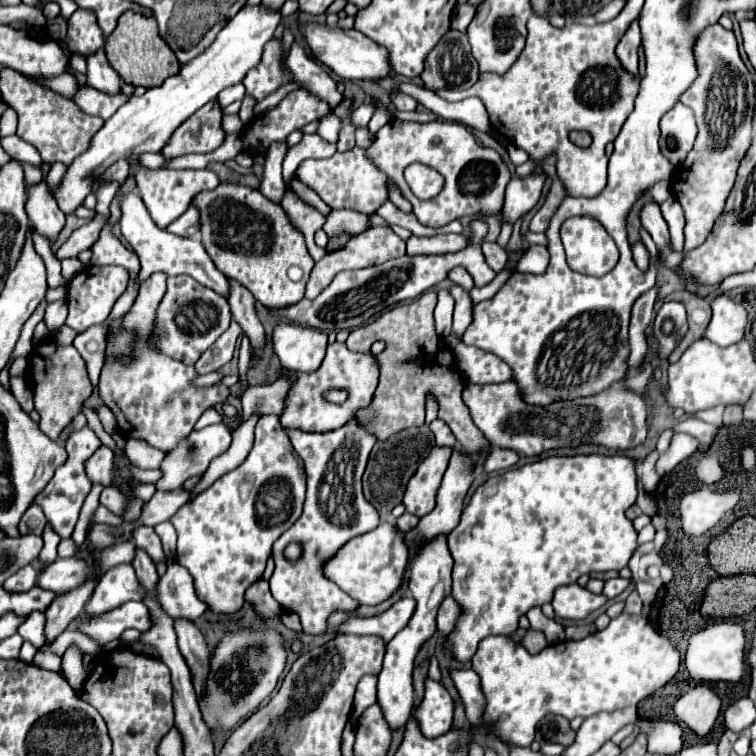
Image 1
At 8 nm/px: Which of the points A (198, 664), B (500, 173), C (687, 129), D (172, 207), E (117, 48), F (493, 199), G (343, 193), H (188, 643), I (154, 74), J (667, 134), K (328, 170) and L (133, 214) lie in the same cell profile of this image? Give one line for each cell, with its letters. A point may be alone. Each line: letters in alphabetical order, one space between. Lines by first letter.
A H
B F
C J
D
E I
G K
L

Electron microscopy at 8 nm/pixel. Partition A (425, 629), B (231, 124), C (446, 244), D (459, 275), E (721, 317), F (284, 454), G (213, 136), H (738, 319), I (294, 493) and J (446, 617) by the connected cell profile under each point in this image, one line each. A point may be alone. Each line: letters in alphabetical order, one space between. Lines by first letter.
A
B
C
D
E H
F I
G
J

